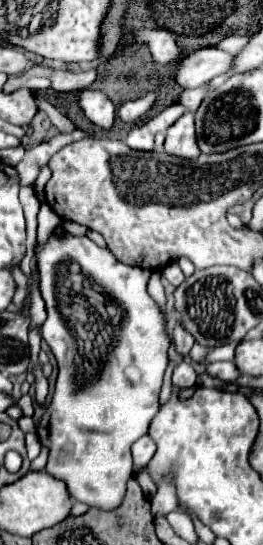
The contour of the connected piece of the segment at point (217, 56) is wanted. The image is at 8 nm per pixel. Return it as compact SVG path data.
M204 48L186 56L176 72L176 82L182 88L198 88L214 76L228 72L234 66L234 56L220 48Z

